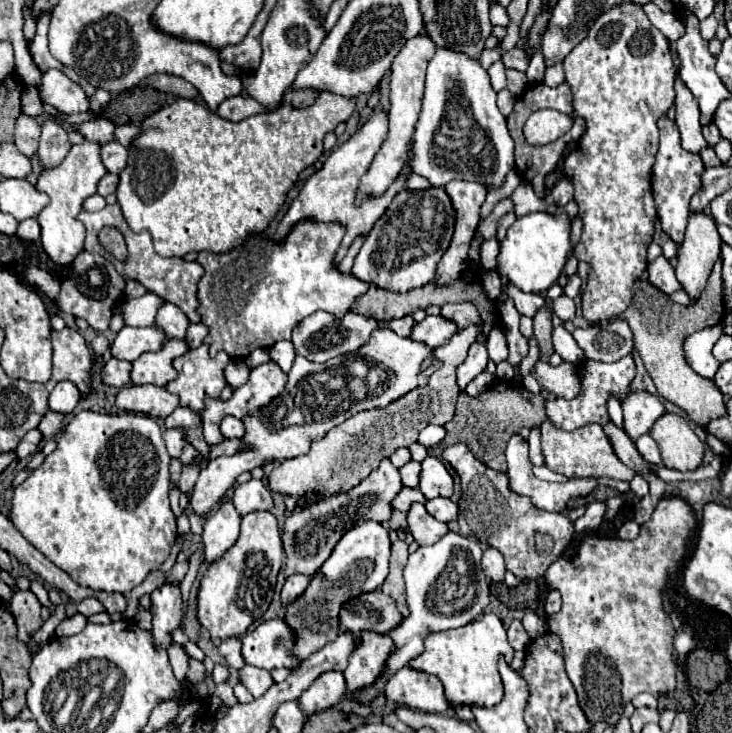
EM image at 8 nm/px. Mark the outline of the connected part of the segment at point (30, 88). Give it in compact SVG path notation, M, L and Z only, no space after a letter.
M26 85L22 93L22 113L30 117L38 117L42 113L42 101L38 97L38 89L34 85Z

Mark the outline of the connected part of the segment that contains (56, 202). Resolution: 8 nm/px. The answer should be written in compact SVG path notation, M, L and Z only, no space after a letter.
M84 139L80 145L72 145L70 153L58 167L42 169L36 189L50 195L50 203L42 209L38 215L38 223L42 229L42 247L48 253L48 257L60 265L68 265L76 259L76 255L84 249L84 237L86 227L76 219L82 203L88 195L96 193L98 181L106 175L106 167L100 159L100 143Z

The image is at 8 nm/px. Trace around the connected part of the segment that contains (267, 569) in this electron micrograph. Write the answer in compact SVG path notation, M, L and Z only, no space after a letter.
M252 511L244 515L244 523L240 529L238 541L214 563L208 565L200 579L200 589L196 597L196 617L202 627L206 627L212 635L212 639L228 639L228 637L240 637L246 633L246 629L266 613L276 585L276 575L282 565L282 541L280 541L280 527L276 517L270 511Z

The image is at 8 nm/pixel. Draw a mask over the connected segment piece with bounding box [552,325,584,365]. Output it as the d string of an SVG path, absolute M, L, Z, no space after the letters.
M560 325L552 332L553 348L564 361L570 361L574 365L582 363L584 359L584 351L578 347L578 343L574 343L574 337Z

